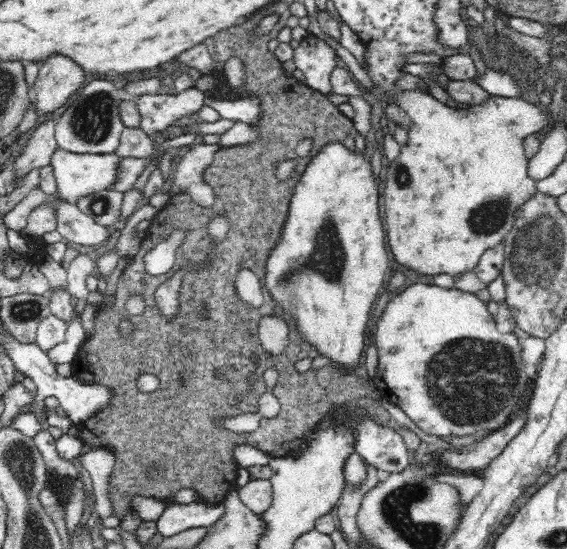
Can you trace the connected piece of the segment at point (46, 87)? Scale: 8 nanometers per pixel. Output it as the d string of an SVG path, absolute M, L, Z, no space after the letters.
M55 52L41 60L41 70L35 82L37 110L40 114L63 106L71 95L78 93L87 80L87 72L71 56Z

